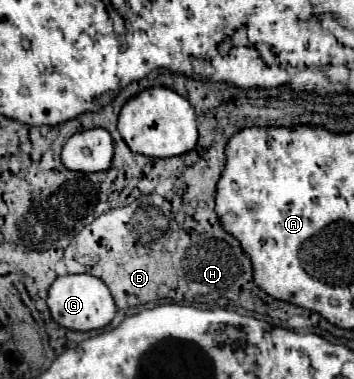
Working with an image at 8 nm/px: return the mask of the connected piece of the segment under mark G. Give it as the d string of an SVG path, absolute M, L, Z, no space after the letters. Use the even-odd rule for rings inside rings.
M64 275L58 277L50 289L48 289L48 309L52 313L52 319L56 323L60 323L66 329L74 329L74 331L90 331L90 329L102 329L106 327L114 313L116 313L116 305L114 299L108 291L108 287L94 275Z

